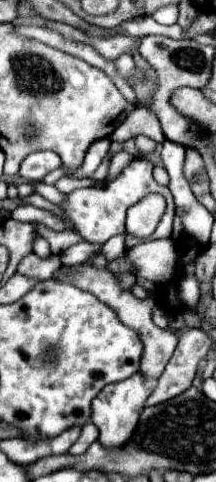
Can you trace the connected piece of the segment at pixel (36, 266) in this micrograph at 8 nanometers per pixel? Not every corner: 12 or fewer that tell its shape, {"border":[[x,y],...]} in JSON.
{"border":[[30,253],[18,271],[44,281],[62,267],[60,257]]}

